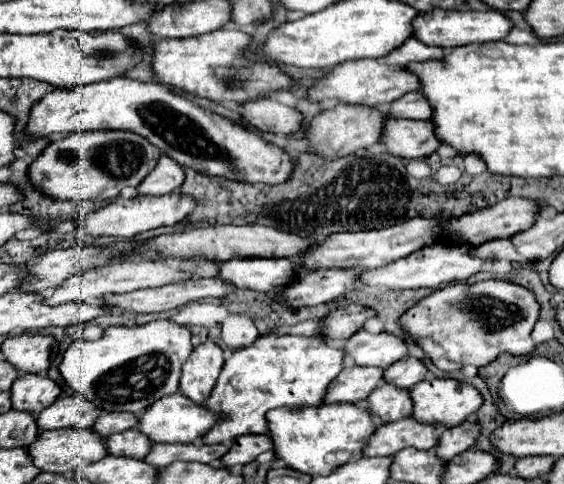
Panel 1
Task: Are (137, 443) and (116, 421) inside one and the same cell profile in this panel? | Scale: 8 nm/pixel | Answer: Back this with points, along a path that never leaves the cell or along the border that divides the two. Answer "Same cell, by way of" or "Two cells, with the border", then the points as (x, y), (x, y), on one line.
Two cells, with the border (106, 437), (109, 437), (111, 434), (126, 432), (127, 430), (138, 427)

